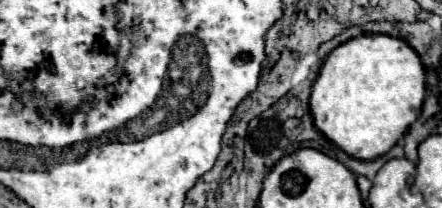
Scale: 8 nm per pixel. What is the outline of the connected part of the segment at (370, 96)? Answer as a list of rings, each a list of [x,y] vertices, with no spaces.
[[[362,34],[334,48],[312,86],[310,112],[316,128],[358,160],[386,154],[418,118],[426,94],[424,66],[414,48],[388,34]]]

